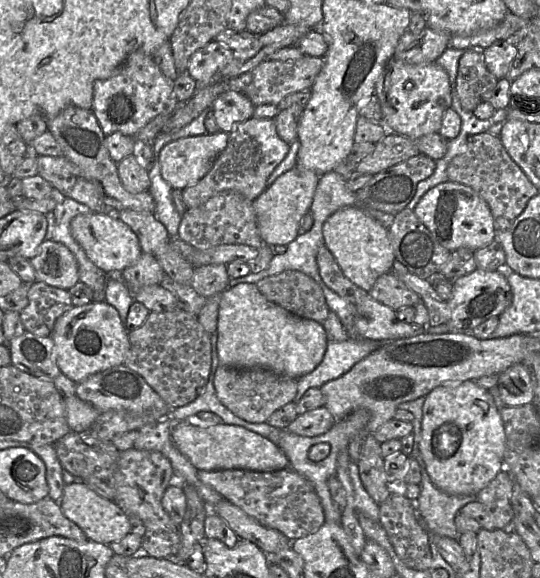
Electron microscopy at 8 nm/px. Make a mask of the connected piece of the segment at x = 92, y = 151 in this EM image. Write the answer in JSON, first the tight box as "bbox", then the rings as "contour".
{"bbox":[47,106,155,213],"contour":[[[68,106],[54,118],[47,120],[47,130],[58,142],[64,157],[77,165],[87,176],[100,182],[104,192],[104,205],[108,212],[133,210],[139,213],[154,213],[155,201],[149,191],[131,193],[123,187],[117,163],[111,159],[105,145],[106,135],[92,109]]]}

